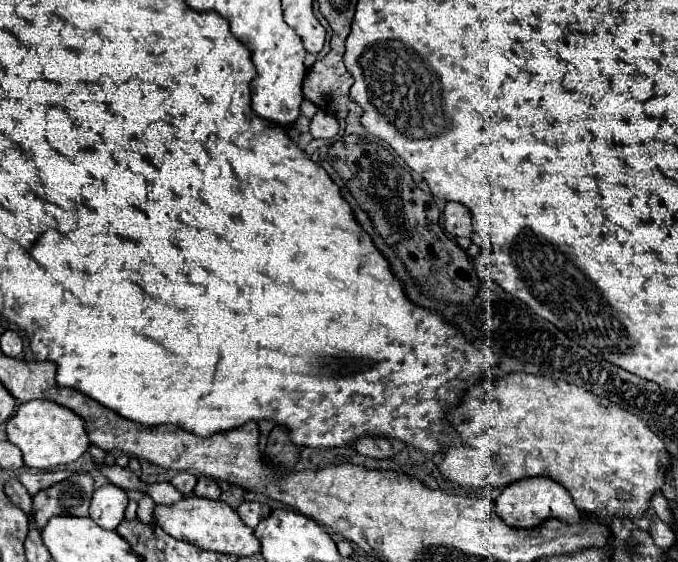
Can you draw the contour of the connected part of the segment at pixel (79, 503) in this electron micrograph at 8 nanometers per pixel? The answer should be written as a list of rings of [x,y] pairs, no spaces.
[[[77,471],[69,479],[39,491],[33,497],[37,527],[45,527],[53,515],[89,515],[93,491],[93,477],[87,471]]]

